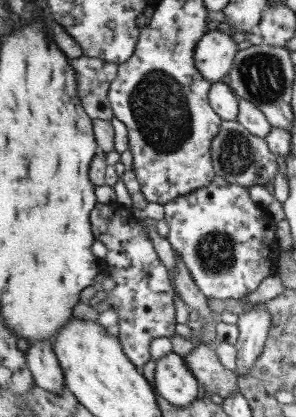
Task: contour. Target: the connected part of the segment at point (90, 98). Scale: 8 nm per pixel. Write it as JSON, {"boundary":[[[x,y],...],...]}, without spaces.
{"boundary":[[[85,55],[71,59],[71,63],[74,64],[74,69],[78,72],[80,97],[87,114],[93,120],[103,119],[107,121],[116,118],[112,109],[112,102],[108,96],[110,95],[110,86],[117,78],[121,66],[105,59]]]}

